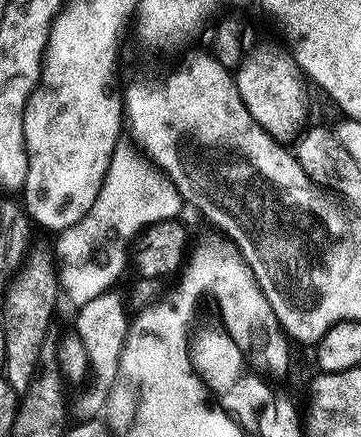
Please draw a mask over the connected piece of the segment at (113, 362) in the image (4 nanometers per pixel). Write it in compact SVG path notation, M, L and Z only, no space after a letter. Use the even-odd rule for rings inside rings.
M109 291L90 299L90 303L79 306L75 310L74 332L80 336L83 346L86 347L86 359L90 374L83 386L85 389L81 391L80 398L76 401L77 418L99 418L102 410L108 404L108 392L112 389L114 379L118 375L122 347L128 334L130 313L127 313L124 307L126 308L125 302L120 302L120 297L116 291Z

